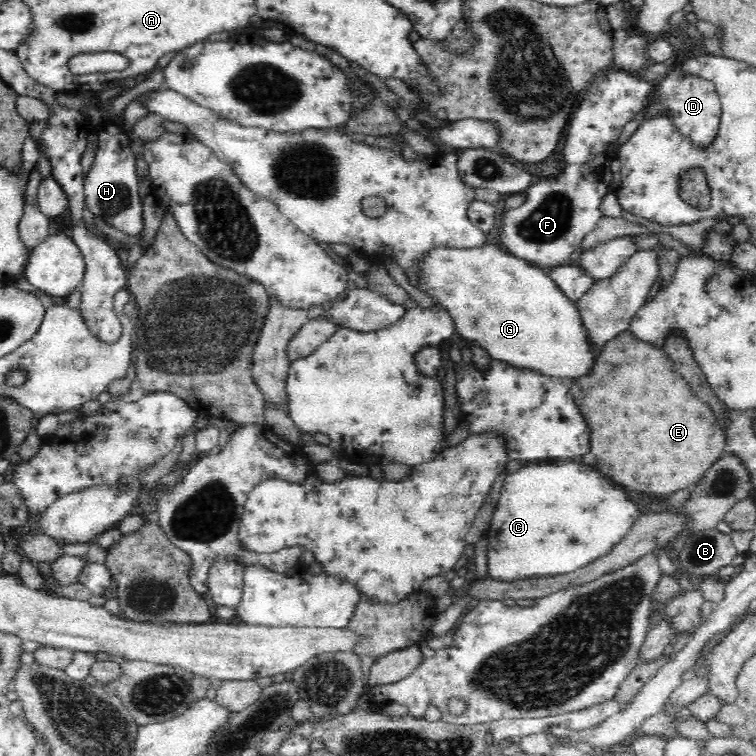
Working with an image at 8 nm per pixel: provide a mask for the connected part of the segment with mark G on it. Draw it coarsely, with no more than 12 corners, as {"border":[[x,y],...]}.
{"border":[[487,243],[424,254],[463,342],[567,382],[596,355],[548,270]]}

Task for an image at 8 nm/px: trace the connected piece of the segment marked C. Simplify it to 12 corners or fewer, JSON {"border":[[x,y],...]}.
{"border":[[586,464],[507,474],[488,575],[565,575],[642,514]]}

